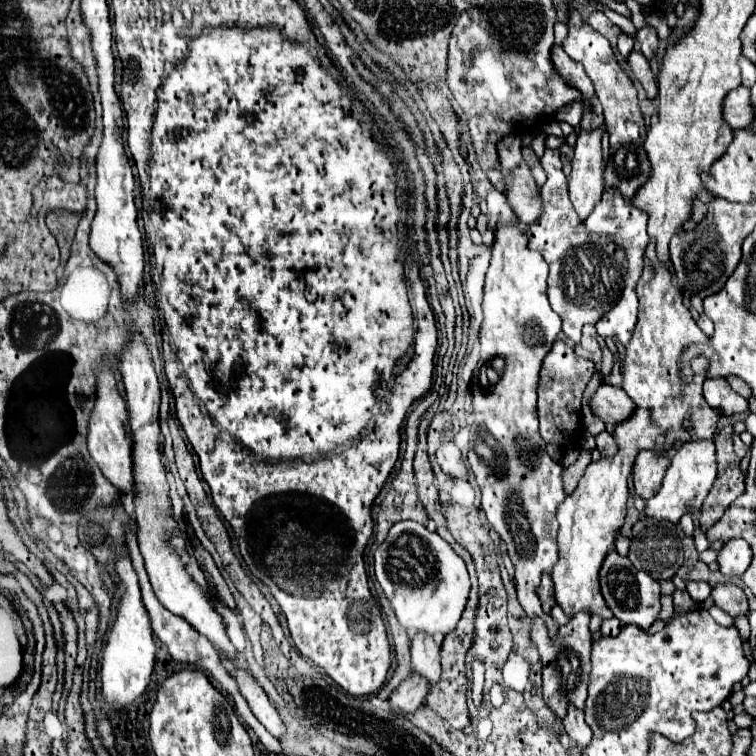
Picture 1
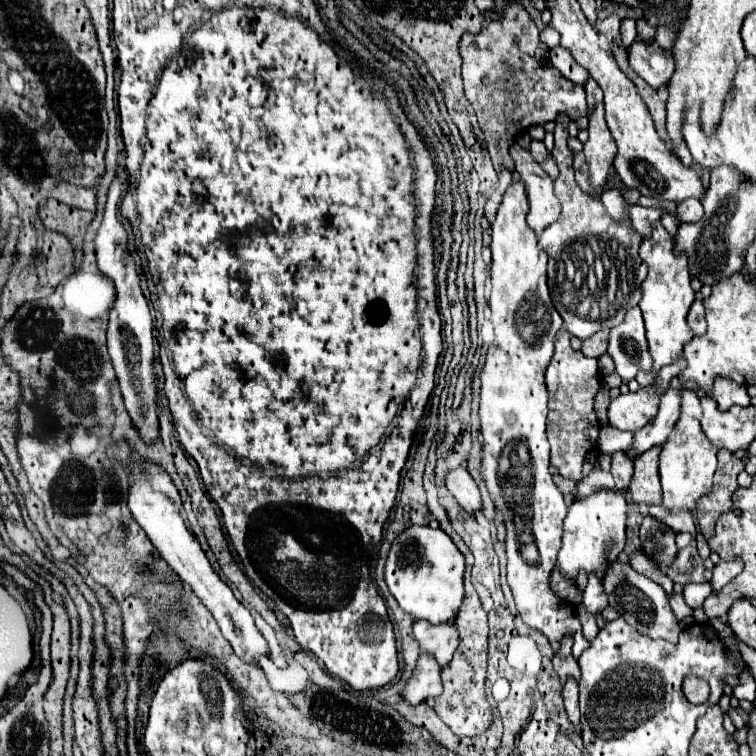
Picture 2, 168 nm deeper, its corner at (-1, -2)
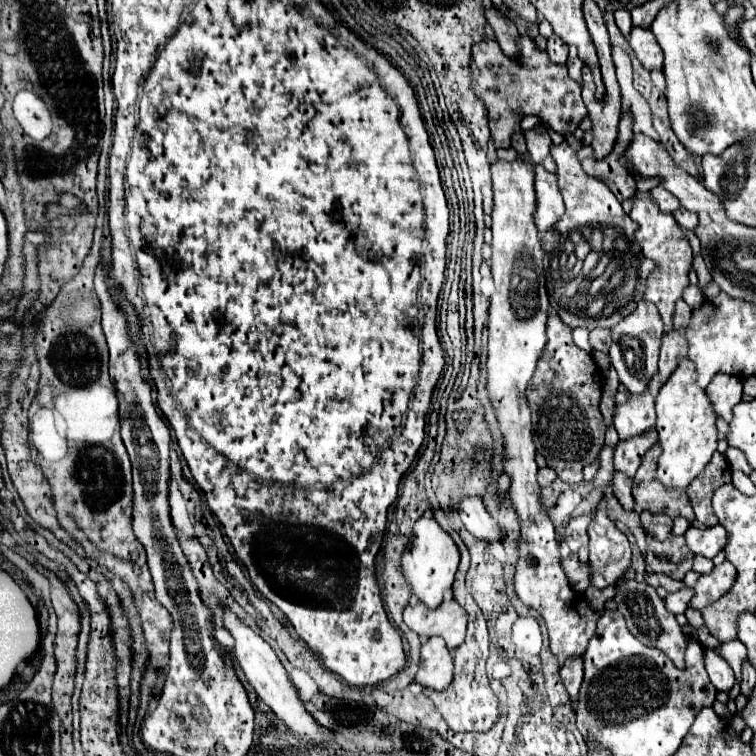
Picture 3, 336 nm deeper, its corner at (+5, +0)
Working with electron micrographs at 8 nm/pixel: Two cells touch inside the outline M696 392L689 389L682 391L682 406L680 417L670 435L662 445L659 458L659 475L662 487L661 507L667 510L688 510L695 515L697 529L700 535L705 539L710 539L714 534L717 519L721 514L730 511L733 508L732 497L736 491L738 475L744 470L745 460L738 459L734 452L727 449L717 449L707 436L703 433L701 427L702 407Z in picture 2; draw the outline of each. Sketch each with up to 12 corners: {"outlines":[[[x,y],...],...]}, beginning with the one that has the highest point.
{"outlines":[[[695,391],[662,445],[660,505],[694,512],[711,494],[718,449]],[[718,449],[711,494],[699,500],[695,522],[710,539],[717,519],[733,508],[745,460]]]}

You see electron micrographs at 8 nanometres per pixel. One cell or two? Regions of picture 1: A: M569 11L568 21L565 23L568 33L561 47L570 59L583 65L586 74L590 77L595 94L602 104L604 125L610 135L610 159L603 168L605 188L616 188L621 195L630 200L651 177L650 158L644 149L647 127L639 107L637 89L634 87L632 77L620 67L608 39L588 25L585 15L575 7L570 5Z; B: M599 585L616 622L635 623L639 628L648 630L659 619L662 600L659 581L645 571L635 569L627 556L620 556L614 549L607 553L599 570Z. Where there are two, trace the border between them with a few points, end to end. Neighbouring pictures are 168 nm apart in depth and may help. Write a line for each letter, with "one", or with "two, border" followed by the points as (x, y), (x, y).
A: one
B: one

